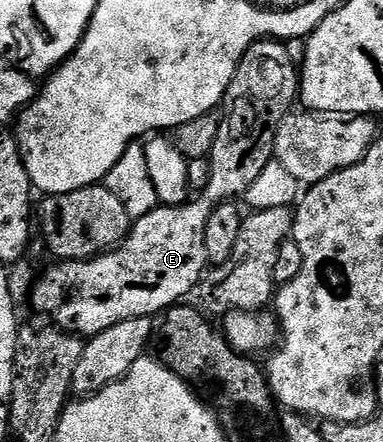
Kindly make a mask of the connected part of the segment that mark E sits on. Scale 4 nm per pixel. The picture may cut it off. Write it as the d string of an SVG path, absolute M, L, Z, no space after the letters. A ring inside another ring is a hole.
M263 40L254 42L248 48L248 52L244 52L244 56L240 60L240 64L236 68L236 72L232 76L232 80L226 89L226 95L222 97L220 107L220 117L218 120L218 131L216 132L216 144L212 144L210 149L210 179L208 184L193 200L184 202L181 206L164 206L157 205L154 210L148 212L147 215L133 219L129 234L126 235L125 242L121 246L116 246L112 250L107 250L105 254L99 254L96 258L87 258L80 262L72 262L69 260L59 261L58 266L54 266L51 270L46 270L42 274L42 279L34 286L34 291L30 294L30 302L43 314L43 319L49 320L53 325L60 327L67 332L73 332L79 336L93 336L104 332L104 328L112 328L112 324L120 324L124 320L132 320L133 318L149 318L158 316L167 308L179 305L190 294L190 289L197 287L201 283L204 275L208 270L208 259L206 257L206 225L208 224L208 216L212 216L212 212L222 202L228 202L237 199L239 196L245 196L248 188L252 188L254 181L260 176L260 172L264 172L264 168L268 168L268 164L275 161L274 141L276 140L276 132L278 126L286 118L287 114L295 109L296 103L300 98L300 74L296 69L296 63L288 58L285 51L285 41L282 40Z

